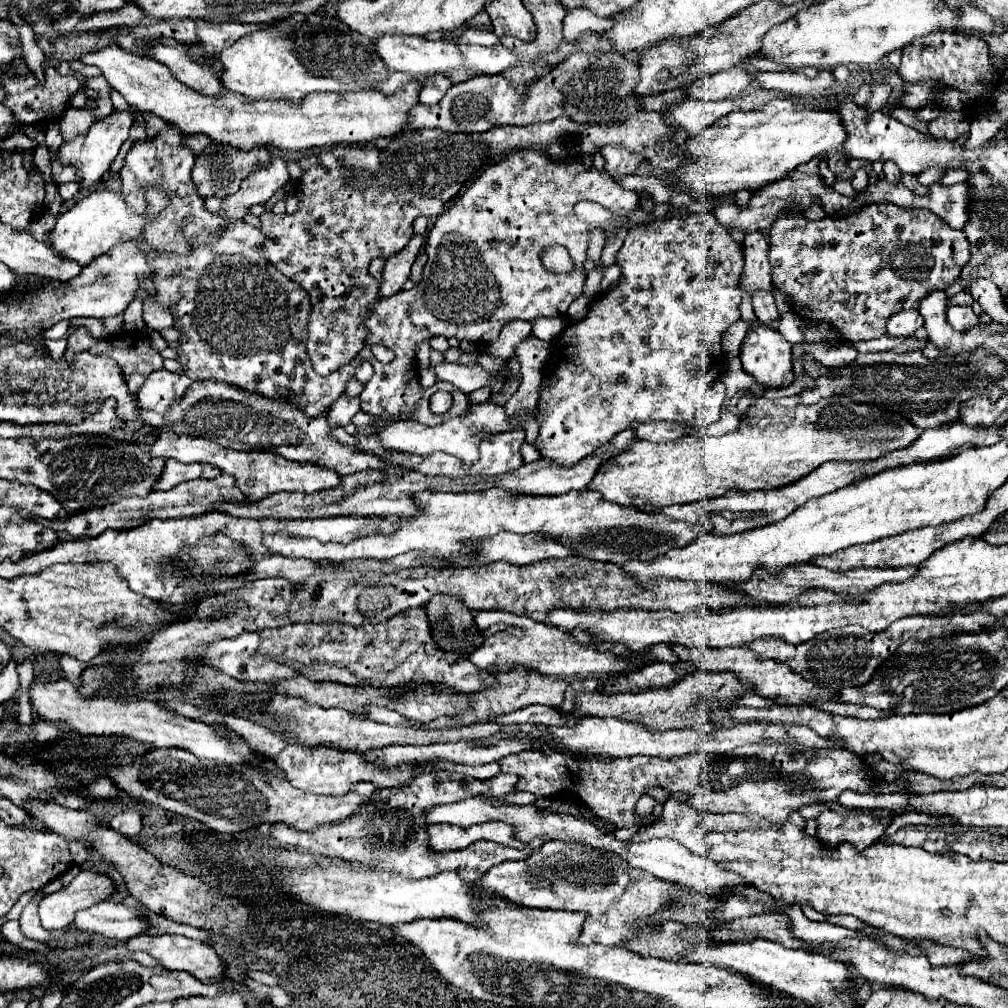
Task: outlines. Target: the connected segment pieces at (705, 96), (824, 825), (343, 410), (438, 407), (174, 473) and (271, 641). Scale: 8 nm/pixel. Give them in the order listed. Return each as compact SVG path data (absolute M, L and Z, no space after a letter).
M734 66L726 72L712 74L710 78L696 80L692 86L686 88L684 96L702 98L702 100L722 100L722 98L736 98L740 96L750 84L748 72L742 66Z
M852 808L844 814L830 810L822 812L818 816L818 838L828 846L850 842L858 850L864 850L870 844L878 842L878 838L886 832L890 820L874 820L874 816L858 814L858 810L860 808Z
M340 396L332 408L328 410L328 424L330 426L346 426L350 424L352 416L356 414L356 402L360 402L358 396Z
M438 391L429 401L430 410L434 414L444 414L452 405L452 395L446 391Z
M168 460L162 476L154 482L154 490L170 490L180 482L194 478L216 478L220 470L210 464L182 464L176 460Z
M424 608L410 610L406 614L394 616L382 624L290 624L276 630L264 630L262 652L270 654L274 660L284 662L298 670L302 676L314 682L330 680L350 686L376 686L392 688L408 680L446 684L456 692L480 692L494 684L494 676L488 676L468 658L458 654L446 654L436 648L432 638L432 628Z

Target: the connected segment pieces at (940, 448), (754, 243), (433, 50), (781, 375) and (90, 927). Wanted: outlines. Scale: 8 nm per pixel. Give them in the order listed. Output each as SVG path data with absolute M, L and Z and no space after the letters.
M954 420L952 424L948 424L946 428L936 428L936 430L924 430L910 446L906 448L900 448L900 450L894 450L886 456L880 458L880 462L884 462L884 468L880 470L888 470L888 468L898 468L902 464L912 464L912 462L928 462L928 460L940 460L940 458L948 458L950 454L954 454L956 450L960 450L962 446L966 444L974 444L976 448L984 446L984 444L996 444L998 440L1002 438L1002 428L974 428L974 426L966 426L962 424L962 420Z
M762 230L746 232L744 234L744 258L746 266L742 270L740 286L754 294L756 290L774 292L772 274L770 274L770 260L768 260L768 240Z
M386 34L376 38L374 42L376 52L382 56L384 64L388 68L406 72L410 76L430 76L430 74L444 74L452 68L458 68L462 64L462 56L458 52L456 44L444 42L444 40L426 40L420 36L396 36L396 34Z
M760 324L746 334L740 346L740 362L758 384L780 388L794 382L792 344L766 324Z
M100 902L92 908L78 910L74 916L74 926L90 934L102 934L118 940L144 934L148 928L140 910L126 908L116 902Z

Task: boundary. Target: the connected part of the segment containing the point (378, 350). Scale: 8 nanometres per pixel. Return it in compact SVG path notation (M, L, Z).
M374 344L371 346L371 351L375 358L382 363L389 363L394 359L394 353L382 346L382 344Z

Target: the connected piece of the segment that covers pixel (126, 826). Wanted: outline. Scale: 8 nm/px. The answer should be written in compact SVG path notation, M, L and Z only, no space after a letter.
M136 808L120 812L110 820L110 828L114 828L116 832L122 832L124 836L130 836L130 838L142 830L142 824L144 824L142 814Z

